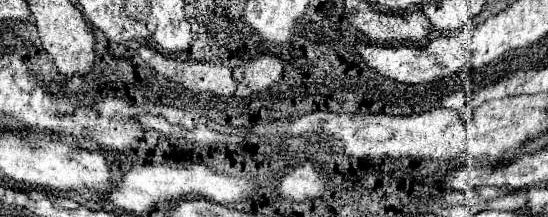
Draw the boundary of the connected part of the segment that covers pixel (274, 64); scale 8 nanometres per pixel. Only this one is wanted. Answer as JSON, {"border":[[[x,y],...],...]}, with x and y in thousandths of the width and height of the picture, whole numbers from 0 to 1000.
{"border":[[[471,249],[467,267],[438,295],[427,313],[431,359],[431,442],[447,452],[489,410],[489,396],[504,387],[515,364],[518,336],[516,290],[500,249]]]}

